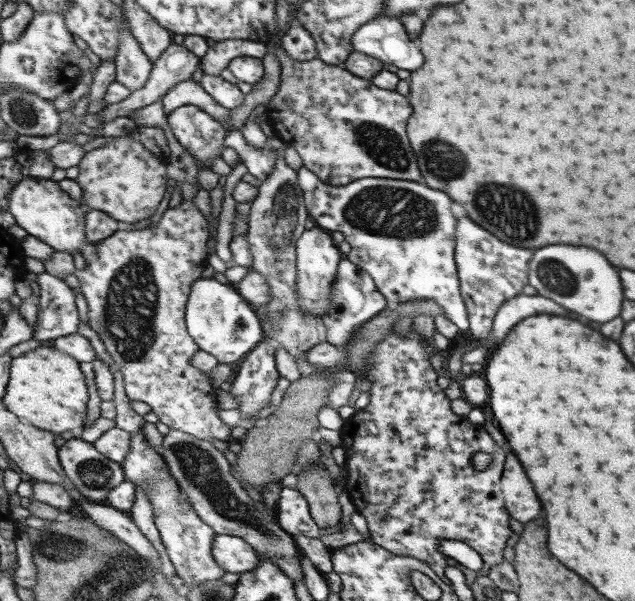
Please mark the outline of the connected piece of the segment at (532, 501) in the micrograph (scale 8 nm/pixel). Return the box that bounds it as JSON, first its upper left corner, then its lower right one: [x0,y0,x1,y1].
[502,452,543,524]

